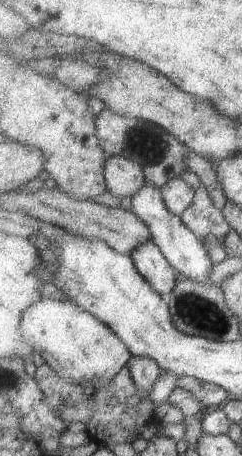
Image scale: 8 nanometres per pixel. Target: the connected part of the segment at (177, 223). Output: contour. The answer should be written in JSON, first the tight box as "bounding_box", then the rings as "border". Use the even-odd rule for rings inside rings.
{"bounding_box":[131,184,215,284],"border":[[[146,184],[144,185],[144,189],[138,195],[131,197],[131,199],[132,212],[150,227],[152,240],[161,248],[162,253],[164,253],[166,259],[169,259],[169,262],[174,266],[177,273],[198,283],[212,284],[208,276],[215,263],[210,259],[206,247],[202,245],[202,239],[184,225],[181,216],[176,215],[170,211],[169,207],[166,207],[162,188]]]}

